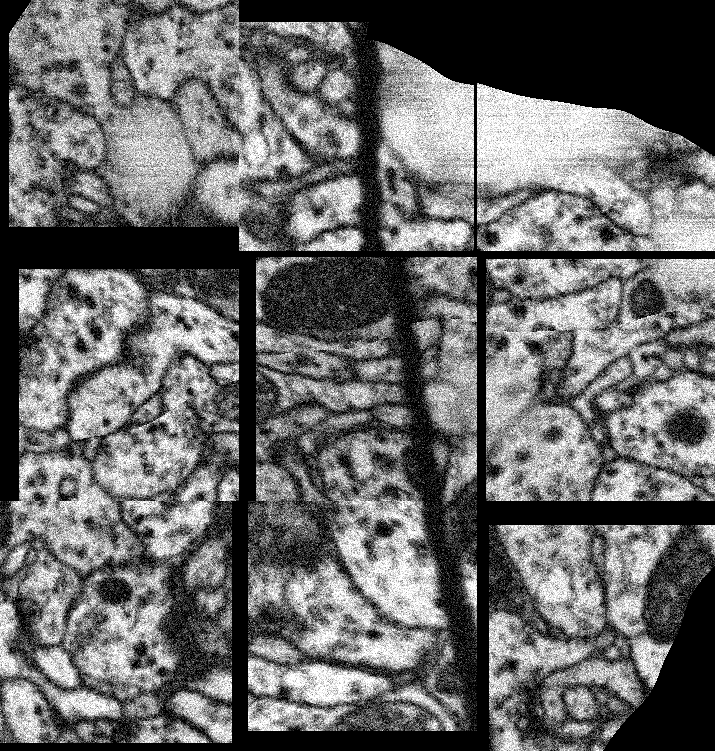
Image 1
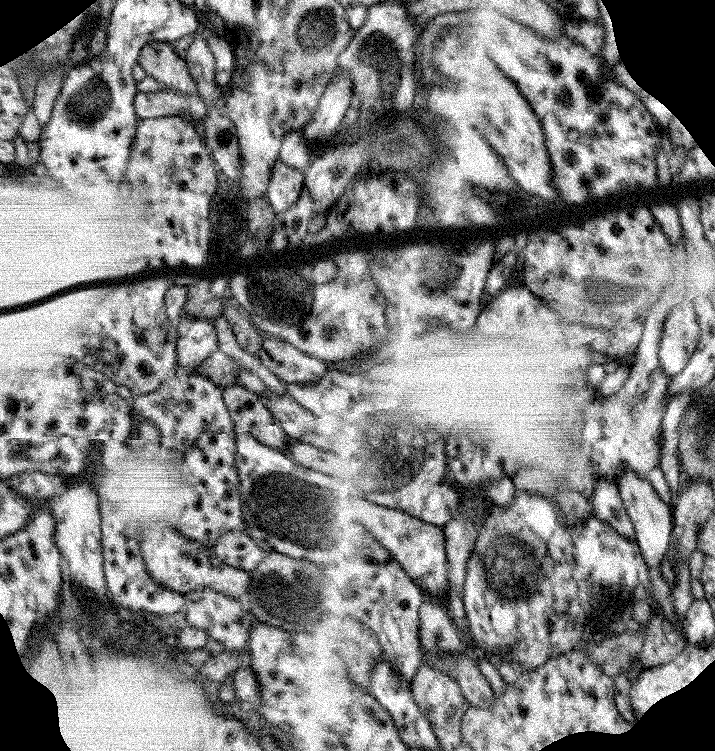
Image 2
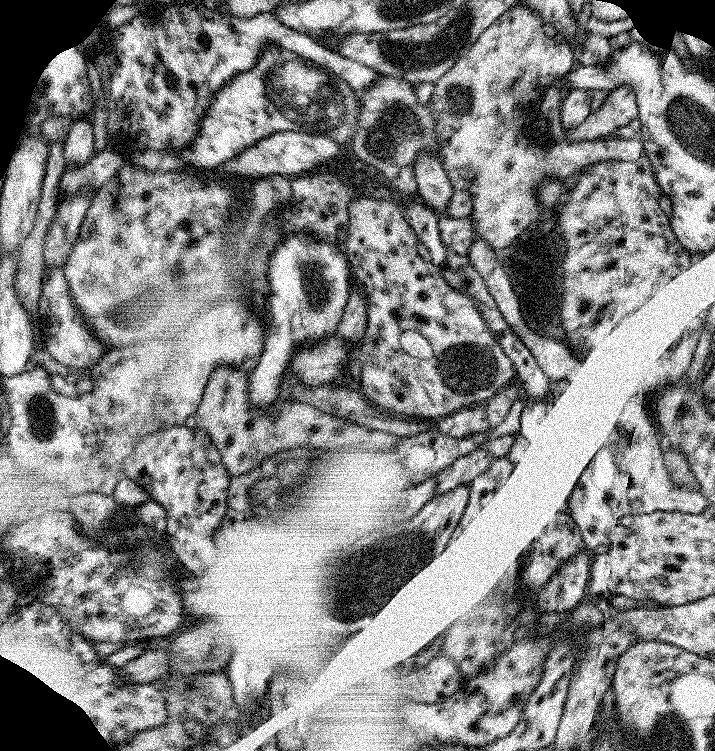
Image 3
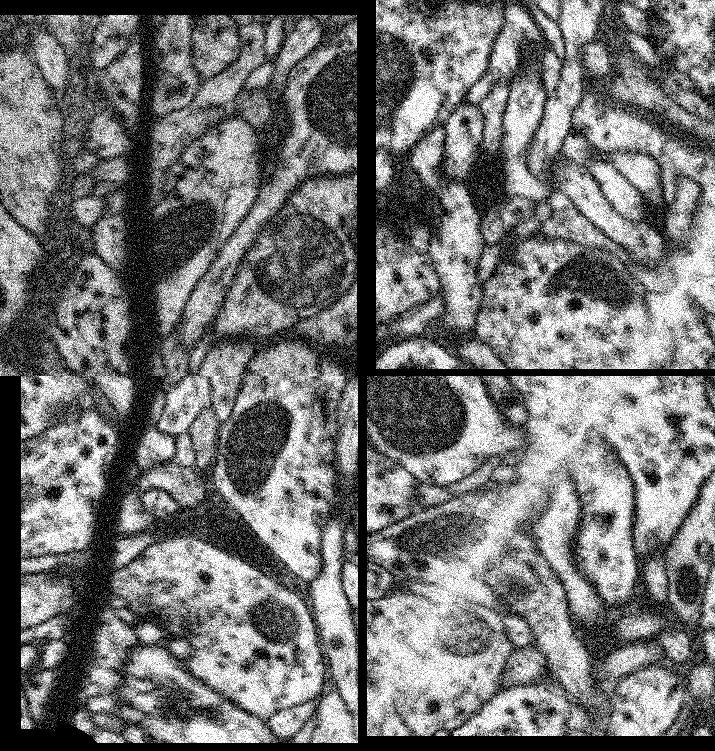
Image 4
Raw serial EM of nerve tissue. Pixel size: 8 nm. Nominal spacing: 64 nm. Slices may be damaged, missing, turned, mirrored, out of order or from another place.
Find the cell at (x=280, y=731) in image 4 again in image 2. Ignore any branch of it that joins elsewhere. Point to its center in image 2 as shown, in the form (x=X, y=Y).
(x=146, y=105)

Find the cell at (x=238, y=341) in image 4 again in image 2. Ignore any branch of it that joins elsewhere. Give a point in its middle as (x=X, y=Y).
(x=289, y=363)

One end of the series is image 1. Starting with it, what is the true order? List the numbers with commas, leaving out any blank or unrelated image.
1, 3, 2, 4

